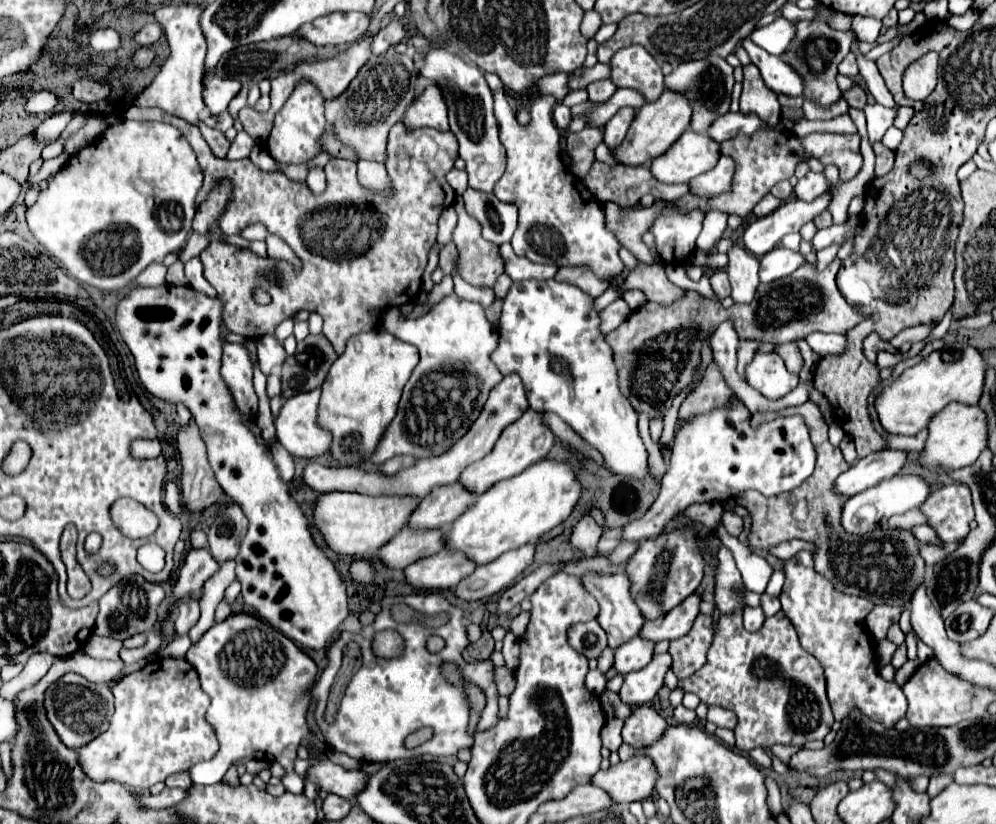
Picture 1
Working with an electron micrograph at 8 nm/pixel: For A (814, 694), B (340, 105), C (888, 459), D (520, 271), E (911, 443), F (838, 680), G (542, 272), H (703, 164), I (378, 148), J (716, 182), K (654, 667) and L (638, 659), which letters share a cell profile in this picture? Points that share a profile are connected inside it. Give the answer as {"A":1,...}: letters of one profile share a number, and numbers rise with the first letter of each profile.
{"A":1,"B":2,"C":3,"D":4,"E":5,"F":6,"G":4,"H":7,"I":2,"J":8,"K":9,"L":10}

